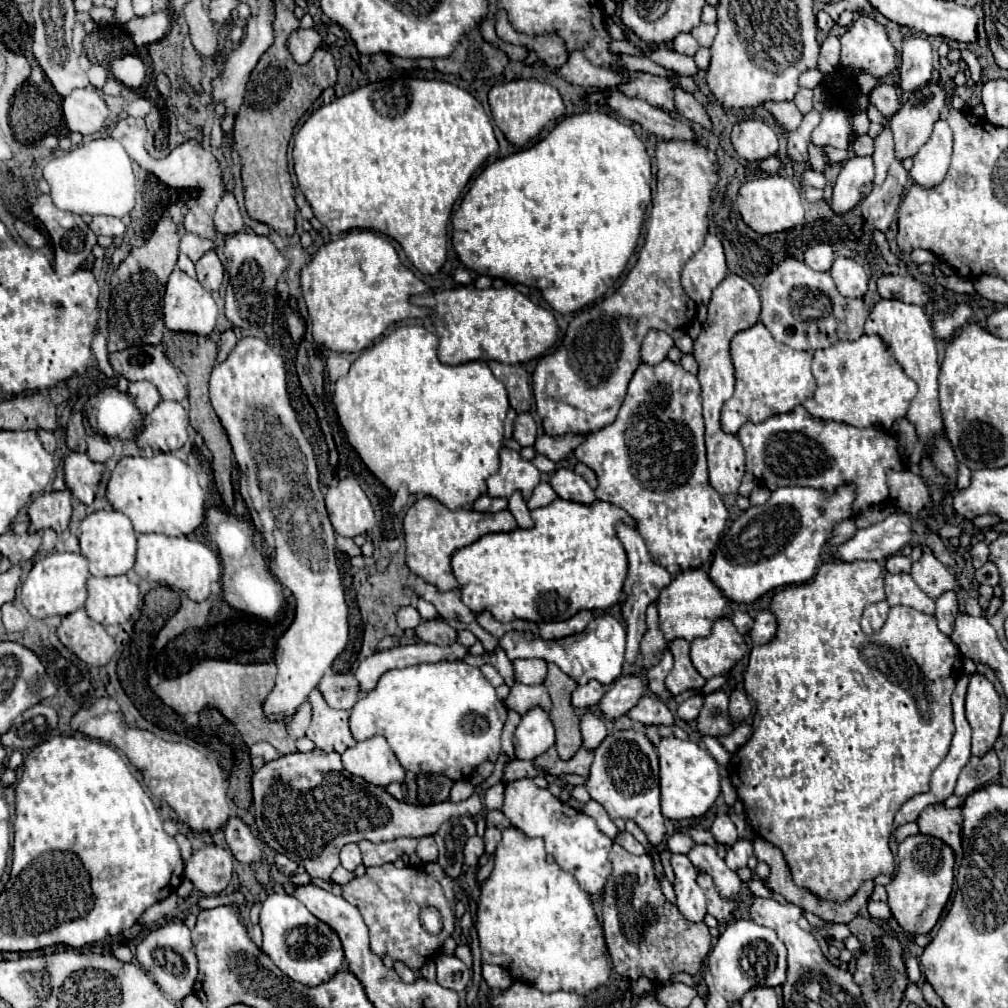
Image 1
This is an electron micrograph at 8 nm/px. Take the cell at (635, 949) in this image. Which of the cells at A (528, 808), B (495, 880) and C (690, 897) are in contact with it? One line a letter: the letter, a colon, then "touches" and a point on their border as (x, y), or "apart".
A: touches (611, 869)
B: touches (605, 939)
C: touches (684, 916)

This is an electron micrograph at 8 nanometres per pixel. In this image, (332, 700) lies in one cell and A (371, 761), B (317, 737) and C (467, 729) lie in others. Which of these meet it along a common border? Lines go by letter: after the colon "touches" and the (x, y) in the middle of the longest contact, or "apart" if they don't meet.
A: apart
B: touches (328, 704)
C: touches (354, 703)

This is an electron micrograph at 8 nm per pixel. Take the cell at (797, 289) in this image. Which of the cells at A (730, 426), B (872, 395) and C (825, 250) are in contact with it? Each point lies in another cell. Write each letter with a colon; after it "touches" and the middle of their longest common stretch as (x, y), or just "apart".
A: touches (783, 342)
B: touches (837, 342)
C: touches (812, 268)

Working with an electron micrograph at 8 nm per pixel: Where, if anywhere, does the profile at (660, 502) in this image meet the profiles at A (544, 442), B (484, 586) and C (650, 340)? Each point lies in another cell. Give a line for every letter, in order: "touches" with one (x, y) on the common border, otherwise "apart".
A: touches (581, 444)
B: touches (619, 507)
C: touches (654, 364)

